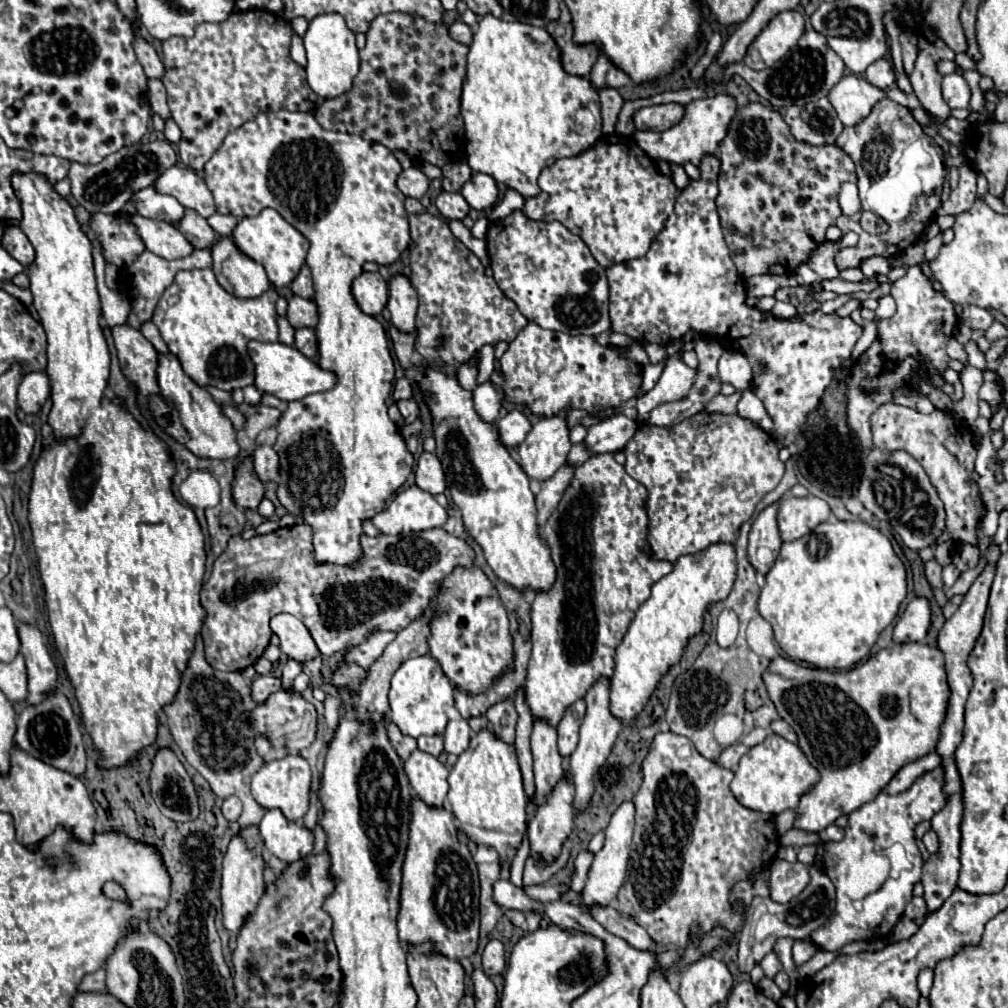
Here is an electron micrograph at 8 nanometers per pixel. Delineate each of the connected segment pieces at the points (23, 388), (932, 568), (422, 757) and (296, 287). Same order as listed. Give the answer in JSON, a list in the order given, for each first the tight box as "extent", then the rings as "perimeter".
[{"extent":[18,372,50,414],"perimeter":[[[28,372],[18,386],[18,406],[26,414],[36,414],[50,396],[46,372]]]},{"extent":[926,560,942,588],"perimeter":[[[936,560],[926,562],[926,578],[932,588],[942,588],[942,566]]]},{"extent":[404,750,448,806],"perimeter":[[[414,750],[408,760],[404,760],[404,770],[410,778],[416,794],[430,806],[444,806],[448,794],[448,768],[432,754]]]},{"extent":[292,266,314,298],"perimeter":[[[302,266],[300,274],[292,282],[292,292],[302,296],[302,298],[314,298],[314,284],[312,284],[312,276],[310,276],[308,266]]]}]

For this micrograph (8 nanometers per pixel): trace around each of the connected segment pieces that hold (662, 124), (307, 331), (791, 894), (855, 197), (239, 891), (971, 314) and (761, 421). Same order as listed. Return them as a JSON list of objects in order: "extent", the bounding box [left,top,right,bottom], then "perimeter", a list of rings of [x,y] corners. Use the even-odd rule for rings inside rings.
[{"extent":[634,104,684,132],"perimeter":[[[660,104],[660,106],[648,106],[640,108],[634,114],[634,124],[638,130],[654,130],[654,132],[664,132],[672,126],[676,126],[684,116],[684,106],[680,104]]]},{"extent":[294,328,318,358],"perimeter":[[[300,328],[296,330],[296,342],[294,346],[306,354],[308,358],[316,358],[318,356],[318,342],[316,342],[316,332],[314,328]]]},{"extent":[770,860,810,902],"perimeter":[[[776,860],[770,868],[770,896],[776,902],[790,902],[808,886],[808,882],[810,874],[806,864]]]},{"extent":[838,182,861,214],"perimeter":[[[850,182],[842,184],[842,190],[838,197],[840,208],[843,214],[854,214],[861,210],[861,202],[857,185]]]},{"extent":[222,826,266,934],"perimeter":[[[246,826],[240,828],[238,834],[232,836],[228,850],[224,854],[224,872],[222,872],[222,912],[224,912],[224,926],[232,932],[238,934],[242,928],[244,920],[248,914],[254,912],[260,896],[266,890],[262,872],[264,872],[264,856],[262,856],[262,838],[258,832],[258,826]]]},{"extent":[960,306,994,332],"perimeter":[[[964,306],[962,308],[962,314],[960,314],[960,320],[966,326],[970,326],[974,332],[986,332],[992,326],[994,316],[986,308],[980,308],[980,306]]]},{"extent":[736,390,772,434],"perimeter":[[[750,390],[750,398],[740,398],[737,404],[736,414],[750,418],[756,426],[760,426],[764,432],[772,434],[772,420],[768,418],[762,402],[756,398],[756,394]]]}]

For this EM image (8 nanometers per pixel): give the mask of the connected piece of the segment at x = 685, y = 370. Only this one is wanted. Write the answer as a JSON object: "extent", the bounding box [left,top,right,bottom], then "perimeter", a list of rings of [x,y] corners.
{"extent":[660,352,694,400],"perimeter":[[[680,352],[664,360],[660,382],[662,382],[662,388],[666,388],[666,394],[664,394],[666,398],[672,398],[672,400],[682,398],[692,386],[692,378],[694,378],[694,370],[682,362]]]}

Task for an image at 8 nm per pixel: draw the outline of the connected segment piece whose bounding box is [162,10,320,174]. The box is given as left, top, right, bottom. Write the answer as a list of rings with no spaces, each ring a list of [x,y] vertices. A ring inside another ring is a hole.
[[[248,10],[236,12],[228,20],[218,24],[198,24],[192,38],[170,38],[162,42],[162,64],[166,68],[162,84],[168,92],[172,118],[182,130],[178,154],[188,168],[202,174],[204,164],[210,160],[212,152],[220,148],[220,142],[224,142],[226,134],[240,128],[244,122],[252,120],[260,112],[312,112],[312,108],[318,106],[320,98],[310,90],[304,68],[290,58],[290,38],[292,26],[288,20],[268,10]]]

